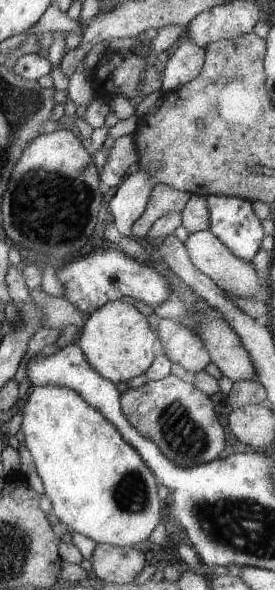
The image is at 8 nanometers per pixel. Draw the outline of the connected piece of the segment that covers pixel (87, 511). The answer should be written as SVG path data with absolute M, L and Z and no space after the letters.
M46 384L46 386L31 385L31 387L32 390L28 392L26 400L18 404L18 413L20 418L22 418L19 429L22 432L21 435L24 436L24 448L30 453L36 474L38 474L42 482L43 493L50 499L51 512L54 513L54 516L56 516L60 523L66 524L70 532L81 534L86 538L90 538L90 540L94 540L95 543L133 547L136 542L147 542L148 536L158 525L158 520L160 520L160 502L156 498L156 484L154 484L156 478L152 476L153 472L144 464L144 461L134 448L118 434L116 427L110 424L96 408L86 404L80 394L76 394L74 390L70 390L66 386Z

